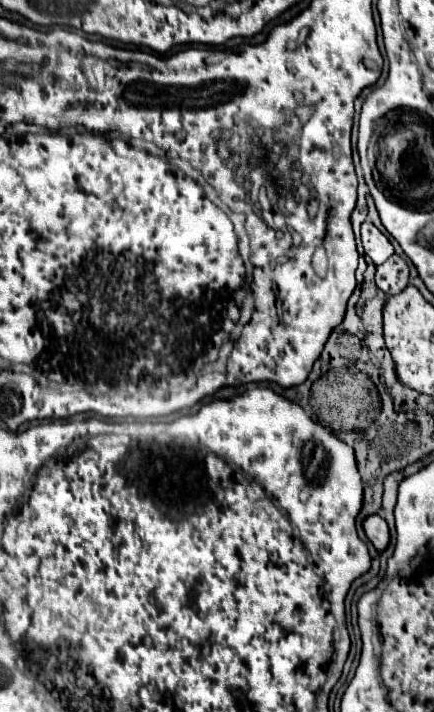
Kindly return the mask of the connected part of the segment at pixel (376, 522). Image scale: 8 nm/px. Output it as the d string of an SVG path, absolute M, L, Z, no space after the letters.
M379 515L367 517L363 523L363 529L365 529L367 539L373 543L373 547L377 551L383 551L389 545L389 527L383 517L379 517Z

